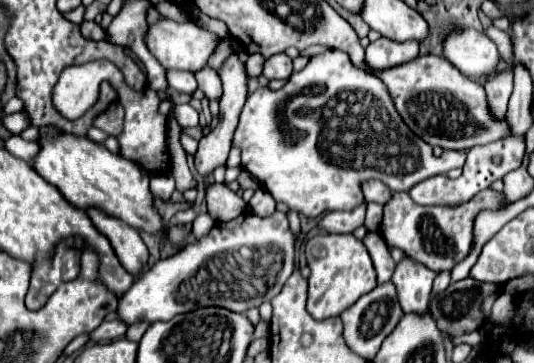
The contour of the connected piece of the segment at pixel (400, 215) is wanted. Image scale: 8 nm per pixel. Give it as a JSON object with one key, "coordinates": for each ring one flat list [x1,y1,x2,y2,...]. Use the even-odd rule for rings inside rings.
{"coordinates":[[484,189,472,201,466,201,466,205,454,205,454,207,424,207,416,205,408,193,394,193,392,201,384,205,384,219,380,223,380,235,386,241,388,247,402,249,410,259,426,265,428,269,440,273,450,271,456,263,460,263,468,251,472,249,472,223,478,211,482,209,502,209,504,197,498,191],[436,215,436,217,434,217],[436,229,440,235,436,235]]}

